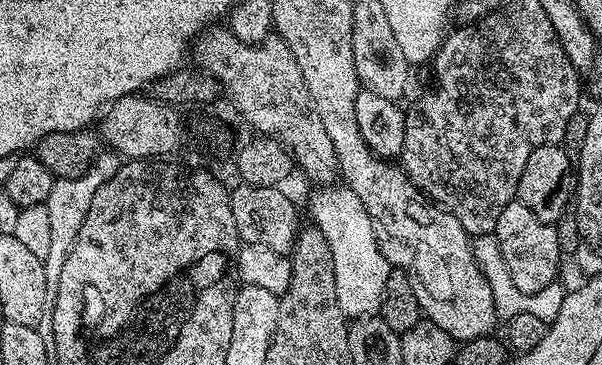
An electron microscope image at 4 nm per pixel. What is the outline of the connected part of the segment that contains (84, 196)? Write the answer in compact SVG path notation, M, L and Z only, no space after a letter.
M105 150L97 155L92 167L82 177L54 179L51 193L45 203L47 216L50 217L50 251L43 259L45 263L44 276L47 277L47 296L50 300L57 294L63 263L70 255L75 239L79 234L79 229L86 220L87 211L91 208L92 197L107 180L115 176L115 172L118 171L121 164L122 159L119 154Z

